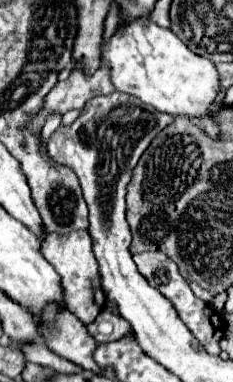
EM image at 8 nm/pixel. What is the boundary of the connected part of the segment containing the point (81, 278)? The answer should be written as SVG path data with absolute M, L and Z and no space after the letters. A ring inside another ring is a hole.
M76 231L66 235L50 233L40 243L40 253L46 257L46 261L56 269L56 273L62 277L62 289L64 289L64 305L70 313L74 313L84 325L92 323L100 309L106 305L106 297L100 289L100 277L96 277L96 259L92 253L92 241L88 231Z

